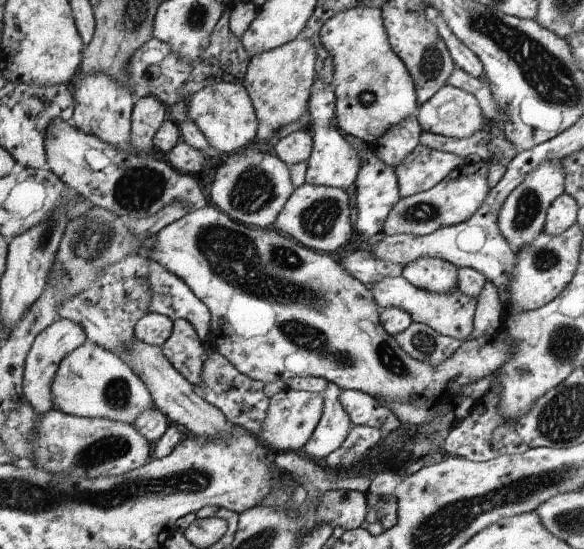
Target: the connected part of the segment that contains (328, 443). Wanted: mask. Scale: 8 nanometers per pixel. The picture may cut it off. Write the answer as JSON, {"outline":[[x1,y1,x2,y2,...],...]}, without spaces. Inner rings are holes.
{"outline":[[330,383,324,391,325,412,312,439,303,447,305,455,312,459,328,459,340,449,351,432,351,414,344,409,340,395,343,390,336,383]]}

